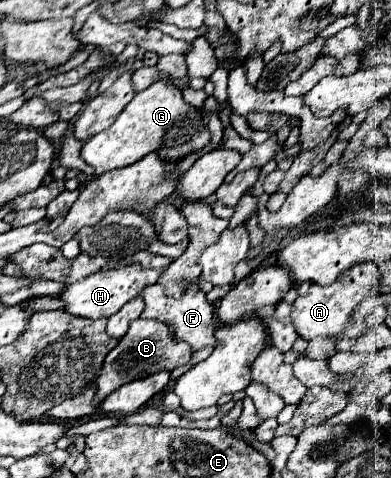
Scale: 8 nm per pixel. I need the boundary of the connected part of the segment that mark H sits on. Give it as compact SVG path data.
M128 265L124 269L100 271L96 275L86 277L84 281L66 285L64 291L58 295L58 299L64 301L64 309L70 315L84 317L84 319L100 319L100 317L106 317L108 319L114 313L118 313L130 299L138 297L146 285L156 283L162 271L164 269L140 269L138 265Z

